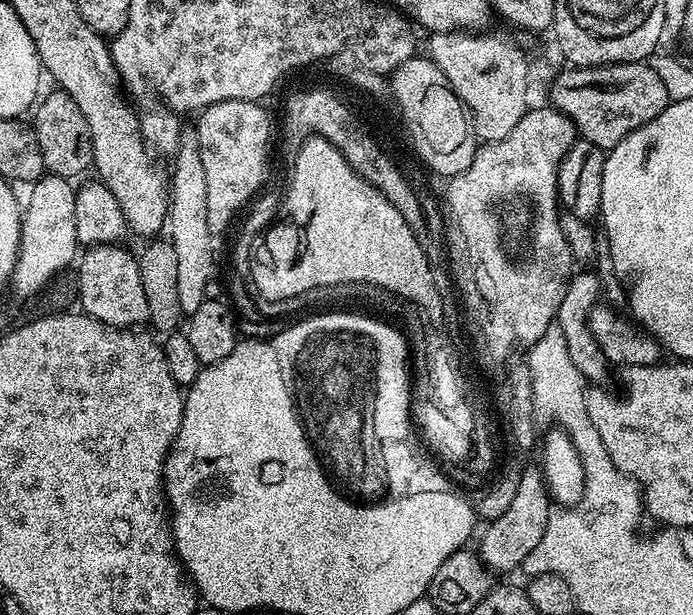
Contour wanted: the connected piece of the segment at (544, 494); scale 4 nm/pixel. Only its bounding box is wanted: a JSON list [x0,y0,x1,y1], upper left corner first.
[478,467,550,573]

